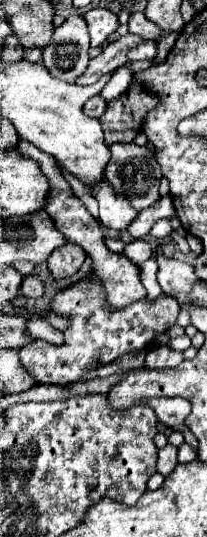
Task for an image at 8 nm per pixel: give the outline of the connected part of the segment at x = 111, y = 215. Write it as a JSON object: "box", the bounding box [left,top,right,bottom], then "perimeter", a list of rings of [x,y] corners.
{"box":[93,181,139,231],"perimeter":[[[107,181],[101,183],[97,187],[97,191],[93,191],[93,193],[95,193],[93,197],[99,201],[101,225],[105,225],[107,229],[125,231],[137,219],[139,213],[131,207],[131,203],[125,197],[115,193]]]}

